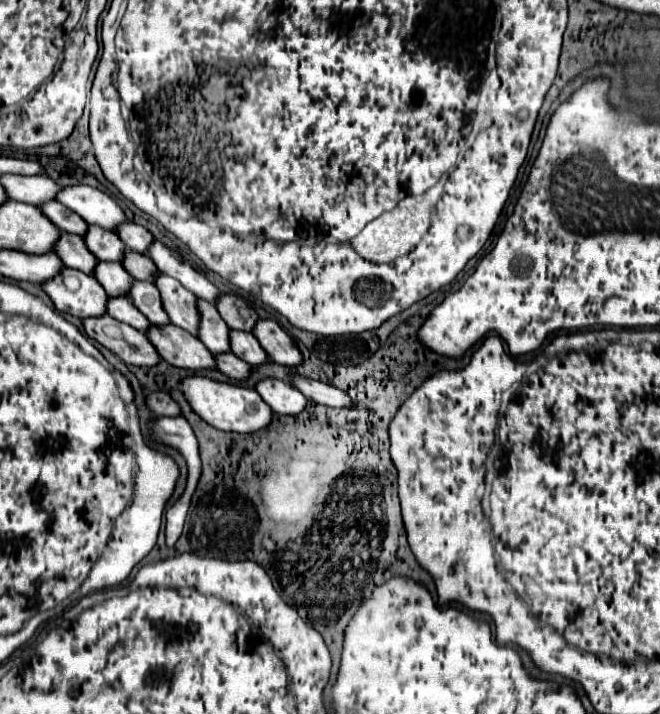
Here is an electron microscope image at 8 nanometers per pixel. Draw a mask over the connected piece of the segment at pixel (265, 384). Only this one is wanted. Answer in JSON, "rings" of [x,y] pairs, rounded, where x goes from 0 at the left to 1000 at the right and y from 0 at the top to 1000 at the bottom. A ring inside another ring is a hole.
{"rings":[[[414,529],[395,532],[389,538],[389,549],[414,571],[414,577],[432,580],[432,583],[450,583],[468,566],[468,560],[459,552],[453,552],[447,541],[429,532],[414,532]]]}

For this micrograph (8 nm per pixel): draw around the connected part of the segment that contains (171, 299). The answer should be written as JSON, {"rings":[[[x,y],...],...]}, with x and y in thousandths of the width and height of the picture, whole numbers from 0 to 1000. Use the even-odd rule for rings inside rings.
{"rings":[[[241,387],[241,392],[235,392],[235,401],[244,409],[244,420],[247,420],[247,431],[253,434],[259,454],[274,457],[277,462],[289,465],[292,471],[302,468],[302,431],[298,431],[298,415],[289,412],[286,406],[280,406],[265,389],[259,387]]]}

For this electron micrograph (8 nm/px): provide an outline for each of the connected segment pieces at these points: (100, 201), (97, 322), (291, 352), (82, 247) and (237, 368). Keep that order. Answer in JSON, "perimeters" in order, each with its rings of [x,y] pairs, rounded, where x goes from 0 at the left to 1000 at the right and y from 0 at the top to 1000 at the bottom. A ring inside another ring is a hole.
{"perimeters":[[[[102,261],[89,269],[86,280],[102,286],[132,314],[147,314],[159,322],[177,322],[177,317],[192,311],[192,303],[180,286],[159,269],[138,261]]],[[[153,443],[126,448],[126,459],[135,473],[174,493],[189,510],[238,513],[244,507],[244,499],[223,468],[198,459],[195,454],[186,454],[165,443]]],[[[392,448],[383,468],[392,473],[395,485],[405,490],[414,507],[429,513],[453,513],[459,507],[459,496],[453,493],[447,476],[432,462],[426,462],[420,451]]],[[[95,325],[95,333],[89,333],[89,345],[83,347],[83,356],[95,359],[95,370],[102,375],[117,375],[129,384],[141,384],[144,373],[150,370],[150,364],[132,350],[126,331],[114,331],[114,328]]],[[[350,493],[332,496],[332,499],[326,499],[326,504],[329,504],[329,515],[353,532],[374,532],[380,524],[380,513]]]]}

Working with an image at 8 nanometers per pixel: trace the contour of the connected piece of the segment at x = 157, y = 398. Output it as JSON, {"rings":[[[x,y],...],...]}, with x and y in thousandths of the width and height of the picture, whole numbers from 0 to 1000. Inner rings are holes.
{"rings":[[[232,549],[232,552],[226,552],[223,555],[223,569],[238,583],[271,583],[274,580],[271,566],[253,549]]]}

